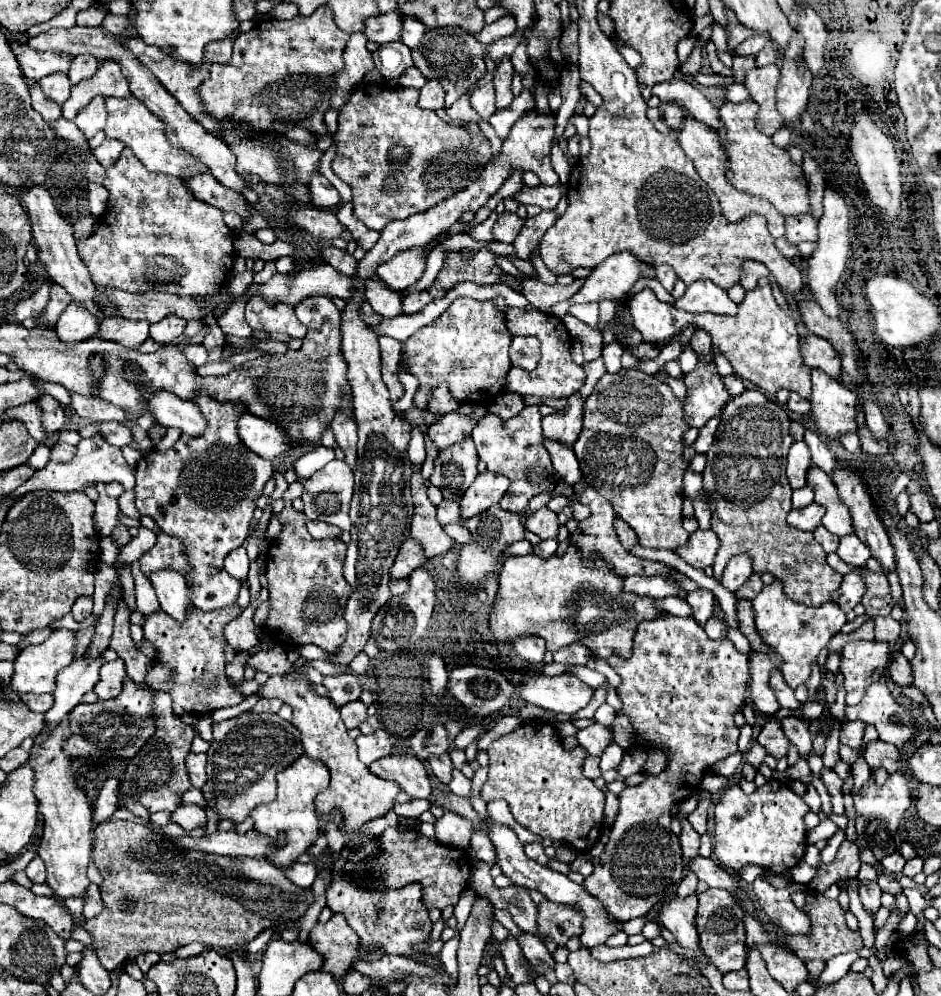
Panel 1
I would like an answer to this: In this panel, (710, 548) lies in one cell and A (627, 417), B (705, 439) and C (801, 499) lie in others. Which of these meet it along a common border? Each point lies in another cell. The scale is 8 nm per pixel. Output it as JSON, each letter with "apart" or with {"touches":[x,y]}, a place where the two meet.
{"A":{"touches":[683,544]},"B":"apart","C":"apart"}

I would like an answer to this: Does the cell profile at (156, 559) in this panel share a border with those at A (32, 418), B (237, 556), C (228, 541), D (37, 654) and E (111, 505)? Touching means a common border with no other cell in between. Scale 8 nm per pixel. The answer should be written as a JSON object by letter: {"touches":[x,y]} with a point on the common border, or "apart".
{"A":"apart","B":"apart","C":{"touches":[179,545]},"D":"apart","E":"apart"}

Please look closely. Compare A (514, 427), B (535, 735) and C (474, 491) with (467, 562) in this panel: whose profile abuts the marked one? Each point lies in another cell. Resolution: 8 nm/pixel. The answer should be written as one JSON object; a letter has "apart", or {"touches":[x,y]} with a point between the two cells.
{"A":{"touches":[509,510]},"B":"apart","C":{"touches":[480,512]}}

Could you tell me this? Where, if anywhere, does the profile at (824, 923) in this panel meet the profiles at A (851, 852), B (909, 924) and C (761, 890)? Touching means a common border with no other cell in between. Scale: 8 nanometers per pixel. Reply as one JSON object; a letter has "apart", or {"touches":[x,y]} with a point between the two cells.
{"A":{"touches":[815,891]},"B":"apart","C":{"touches":[796,933]}}

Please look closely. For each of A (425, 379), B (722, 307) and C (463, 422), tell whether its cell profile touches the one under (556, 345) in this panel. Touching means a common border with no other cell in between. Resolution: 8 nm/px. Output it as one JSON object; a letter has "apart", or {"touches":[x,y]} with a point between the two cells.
{"A":{"touches":[506,327]},"B":"apart","C":"apart"}

